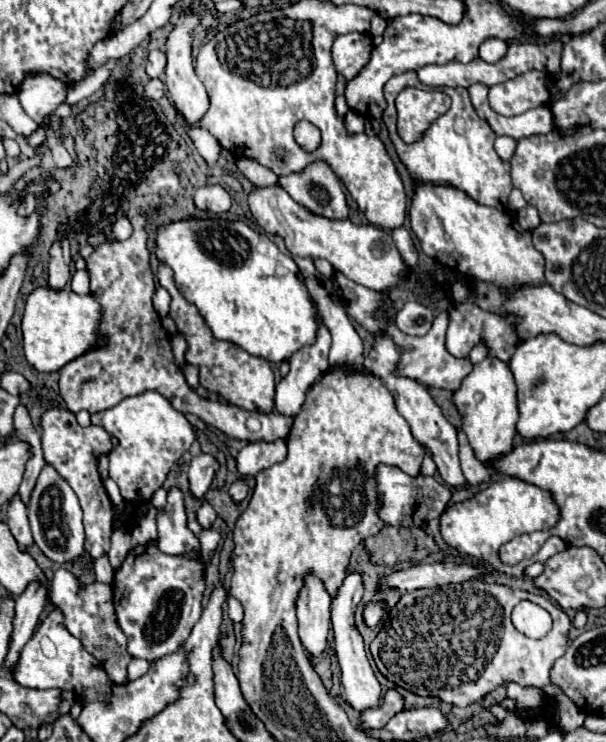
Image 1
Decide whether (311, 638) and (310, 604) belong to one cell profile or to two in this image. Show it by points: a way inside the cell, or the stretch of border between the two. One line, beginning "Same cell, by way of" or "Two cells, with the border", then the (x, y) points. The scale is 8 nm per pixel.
Same cell, by way of (316, 621)

